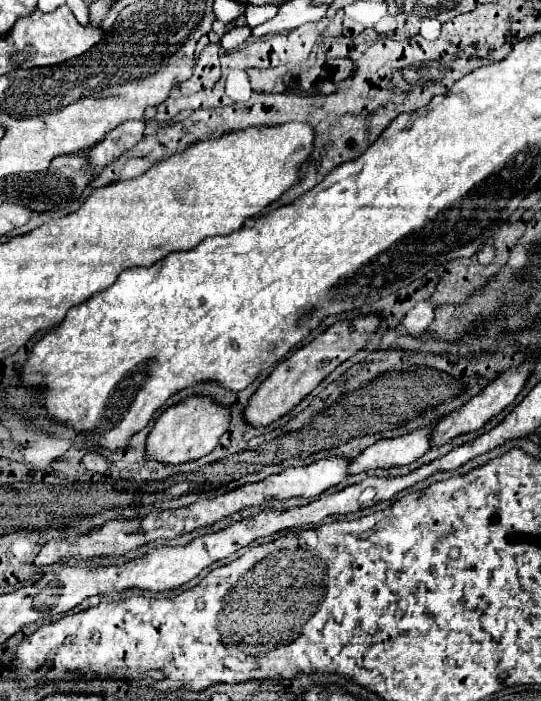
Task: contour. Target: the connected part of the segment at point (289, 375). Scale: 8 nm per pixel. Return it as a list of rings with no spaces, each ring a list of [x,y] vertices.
[[[360,316],[344,322],[336,322],[324,334],[320,334],[314,342],[296,350],[290,358],[280,362],[274,372],[260,384],[260,388],[250,396],[244,406],[244,420],[254,428],[264,428],[288,414],[296,404],[300,404],[338,364],[354,356],[364,348],[364,344],[376,334],[382,324],[380,316]]]

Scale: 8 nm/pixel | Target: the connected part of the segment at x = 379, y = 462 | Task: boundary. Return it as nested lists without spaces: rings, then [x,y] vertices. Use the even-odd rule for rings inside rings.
[[[424,428],[424,430],[414,430],[400,438],[378,440],[376,444],[368,446],[362,454],[352,458],[348,474],[360,474],[376,468],[384,470],[394,466],[406,466],[430,450],[430,434],[432,428]]]

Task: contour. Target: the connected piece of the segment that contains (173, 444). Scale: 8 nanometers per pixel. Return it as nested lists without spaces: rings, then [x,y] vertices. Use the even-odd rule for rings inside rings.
[[[190,396],[188,400],[164,410],[162,416],[156,420],[146,440],[146,458],[166,466],[198,460],[216,448],[228,424],[230,424],[230,412],[224,406],[212,402],[210,398]]]

